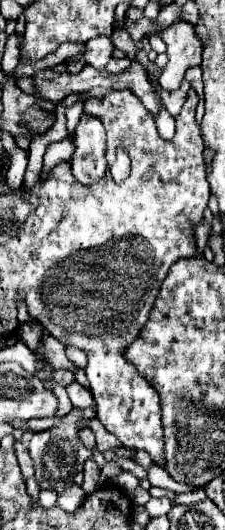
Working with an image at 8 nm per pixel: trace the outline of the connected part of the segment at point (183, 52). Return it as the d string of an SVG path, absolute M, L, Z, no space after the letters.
M178 19L170 27L162 29L162 41L168 47L168 65L162 69L160 85L166 91L174 91L180 87L186 69L200 65L202 61L202 39L194 31L194 25Z

